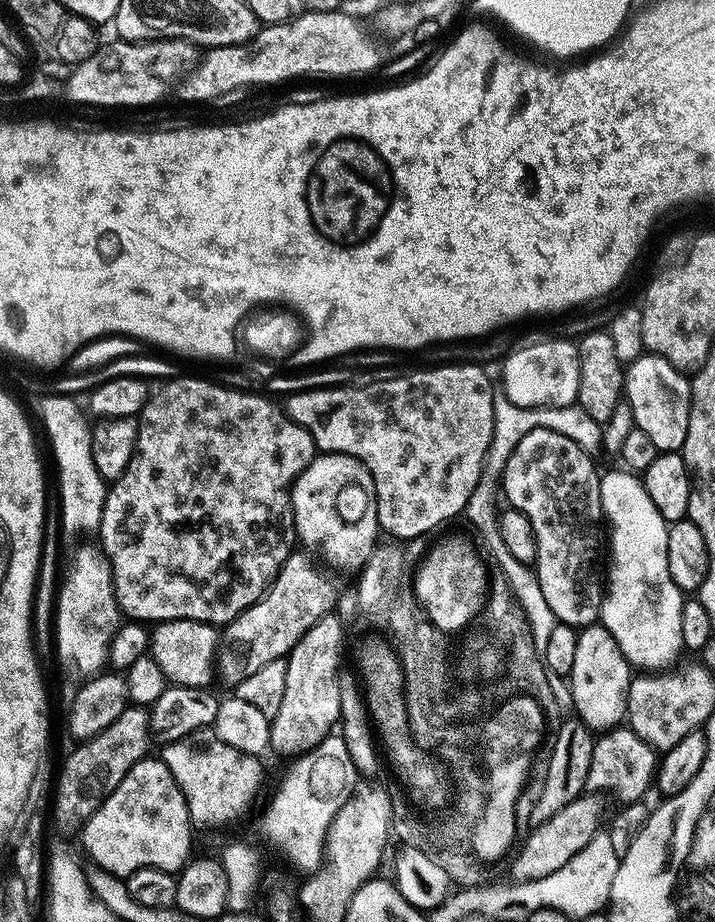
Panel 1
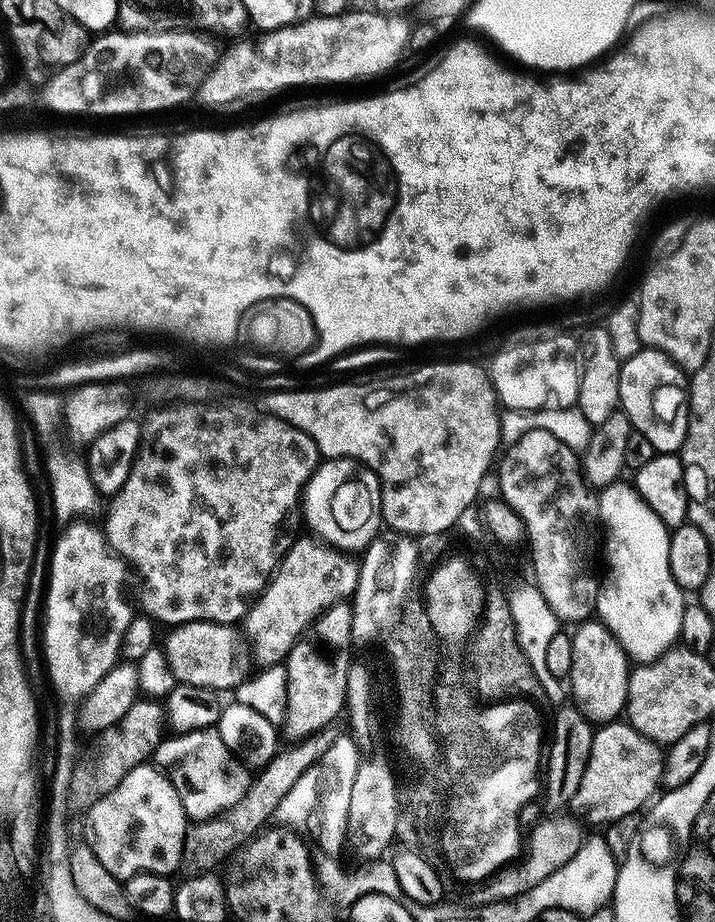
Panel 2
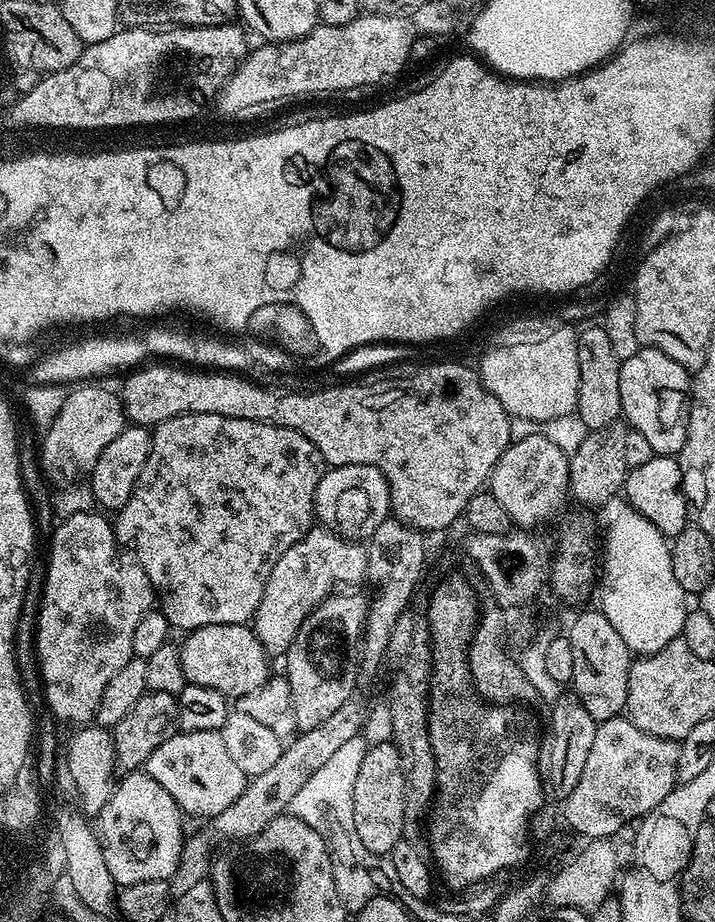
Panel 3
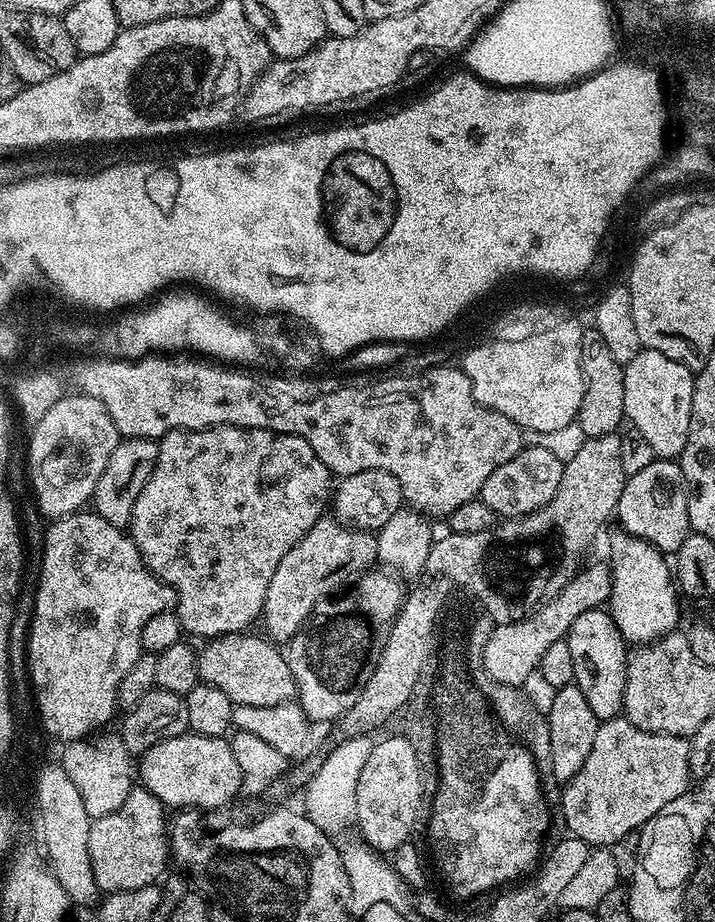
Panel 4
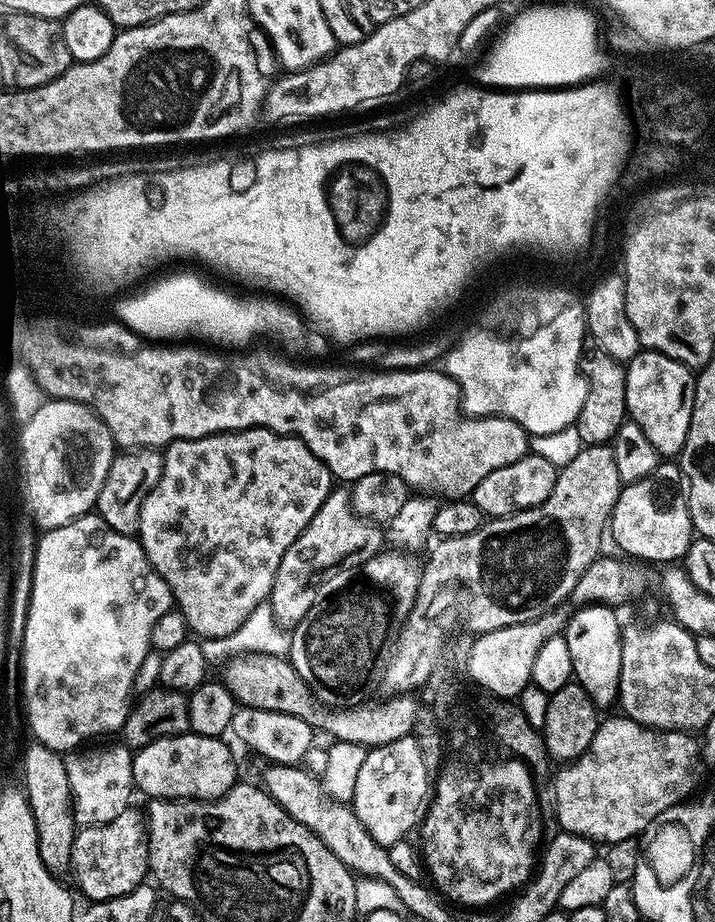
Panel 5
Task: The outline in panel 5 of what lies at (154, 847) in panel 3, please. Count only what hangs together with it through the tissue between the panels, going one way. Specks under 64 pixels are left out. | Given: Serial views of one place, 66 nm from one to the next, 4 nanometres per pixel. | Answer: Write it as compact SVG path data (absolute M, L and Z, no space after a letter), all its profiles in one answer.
M129 806L113 821L96 827L81 827L76 833L72 854L76 878L81 890L89 896L89 901L109 900L130 894L130 890L145 883L150 872L145 813L141 809L139 812L136 806Z

